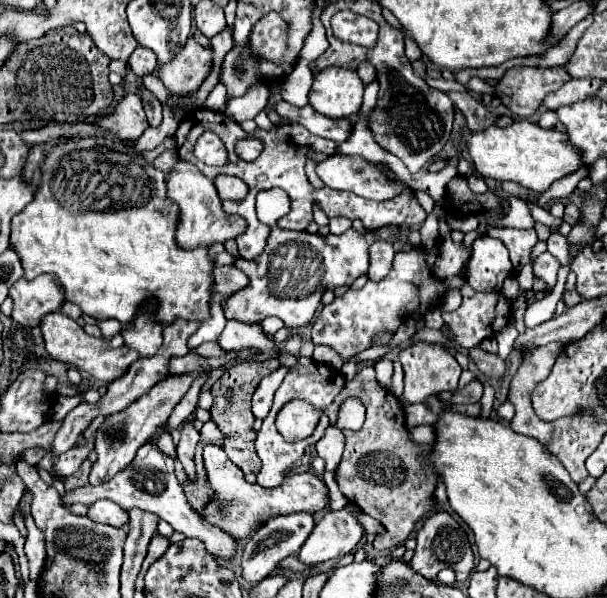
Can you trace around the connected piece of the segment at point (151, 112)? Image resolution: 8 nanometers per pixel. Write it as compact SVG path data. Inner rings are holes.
M138 85L138 93L140 93L140 99L144 103L144 111L146 111L148 123L152 127L158 127L160 121L162 121L162 103L144 85Z

